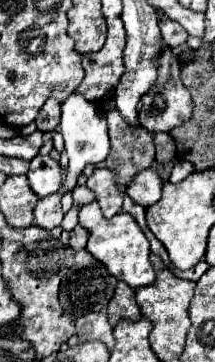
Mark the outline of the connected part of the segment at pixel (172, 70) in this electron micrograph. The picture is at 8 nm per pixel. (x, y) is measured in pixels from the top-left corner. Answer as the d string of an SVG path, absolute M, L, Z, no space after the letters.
M171 48L163 50L157 60L159 60L157 84L147 94L143 94L141 110L139 110L139 124L143 128L147 128L151 134L171 132L175 126L181 126L181 122L187 122L191 118L191 110L193 110L191 94L181 82L181 66L179 66L179 60L173 54L173 50Z

